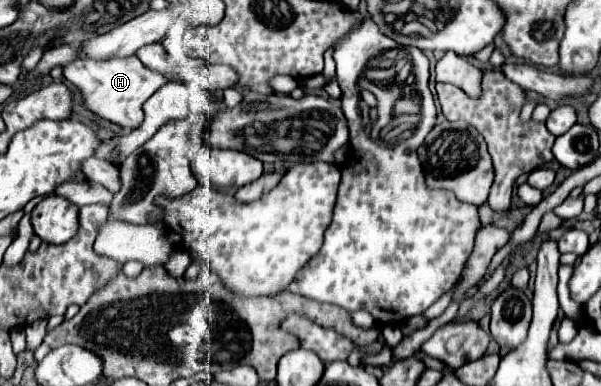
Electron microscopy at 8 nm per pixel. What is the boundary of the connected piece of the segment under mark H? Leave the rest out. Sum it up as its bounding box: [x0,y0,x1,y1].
[64,55,166,129]

